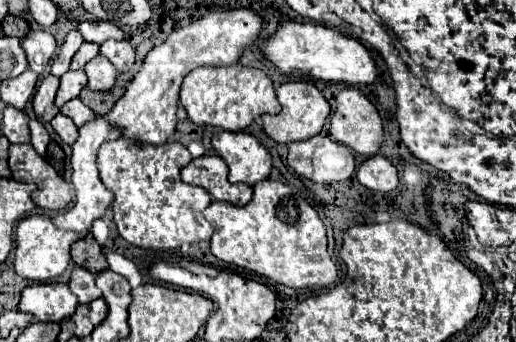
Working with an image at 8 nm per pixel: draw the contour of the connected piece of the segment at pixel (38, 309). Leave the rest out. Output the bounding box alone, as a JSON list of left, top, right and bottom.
[18,282,78,322]

